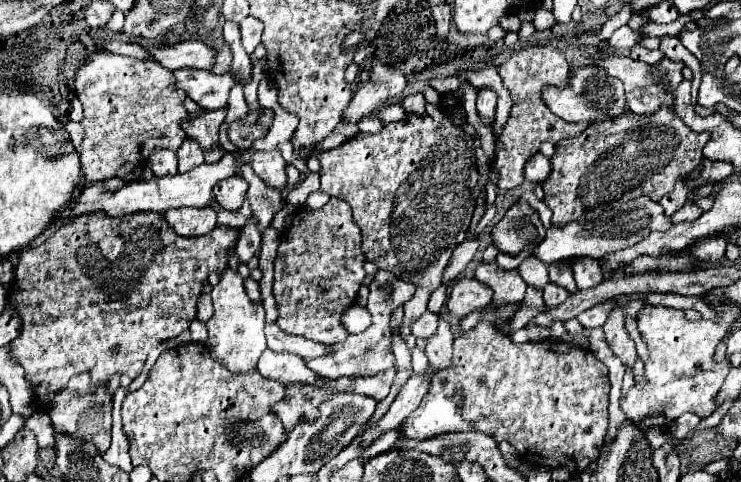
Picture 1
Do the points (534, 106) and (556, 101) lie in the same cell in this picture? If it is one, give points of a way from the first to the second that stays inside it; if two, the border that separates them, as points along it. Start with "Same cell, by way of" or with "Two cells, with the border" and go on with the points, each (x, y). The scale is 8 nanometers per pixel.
Two cells, with the border (570, 69), (567, 83), (563, 87), (550, 85), (543, 88), (543, 102), (560, 119), (572, 123), (590, 123)

